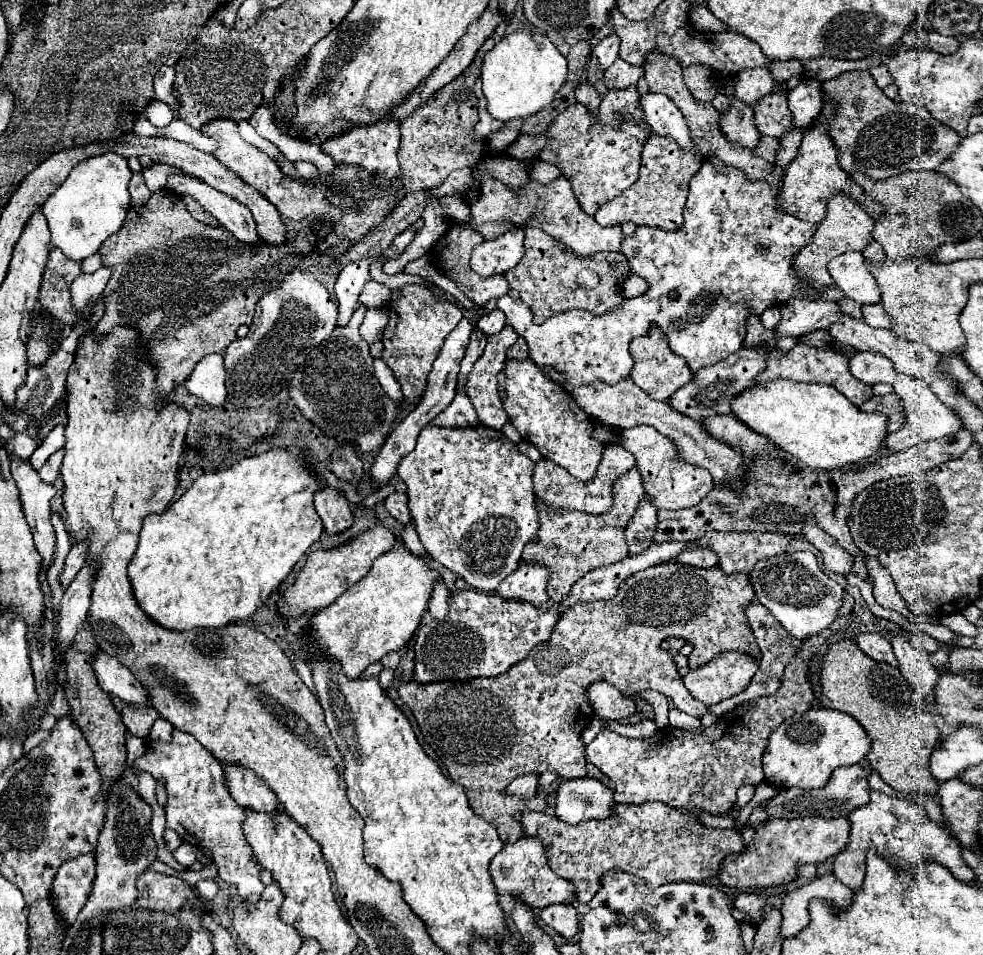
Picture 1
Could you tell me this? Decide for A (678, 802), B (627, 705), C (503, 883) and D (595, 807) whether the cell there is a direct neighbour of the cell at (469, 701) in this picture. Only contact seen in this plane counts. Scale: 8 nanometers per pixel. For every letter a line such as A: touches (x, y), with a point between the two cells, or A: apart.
A: touches (585, 754)
B: touches (612, 686)
C: touches (514, 841)
D: touches (574, 778)

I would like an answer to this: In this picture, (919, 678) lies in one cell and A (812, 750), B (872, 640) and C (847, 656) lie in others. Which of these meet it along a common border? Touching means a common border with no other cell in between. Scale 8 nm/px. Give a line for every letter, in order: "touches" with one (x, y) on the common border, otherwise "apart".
A: apart
B: touches (893, 651)
C: touches (910, 688)

